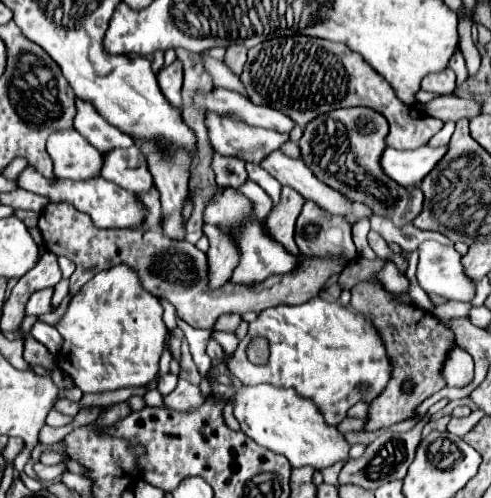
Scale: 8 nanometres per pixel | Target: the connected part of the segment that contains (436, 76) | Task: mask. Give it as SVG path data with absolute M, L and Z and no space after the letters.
M445 69L441 73L431 73L421 81L421 89L441 95L451 95L455 89L455 73L451 69Z

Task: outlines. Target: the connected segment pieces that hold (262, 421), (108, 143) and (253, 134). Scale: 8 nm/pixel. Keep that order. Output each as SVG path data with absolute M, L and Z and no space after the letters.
M243 385L231 397L231 403L241 431L257 445L285 455L291 467L311 465L315 469L325 469L341 459L349 459L349 443L345 437L337 431L337 427L325 425L323 415L313 405L313 401L297 395L295 389L283 389L275 385Z
M77 101L77 115L73 119L73 127L101 153L107 153L111 149L125 149L129 145L133 145L133 139L125 133L121 133L117 127L109 125L109 121L101 119L101 115L97 113L97 109L93 109L93 105L89 105L89 101Z
M207 113L205 127L209 141L217 153L243 157L251 163L259 163L265 155L289 141L289 135L251 127L235 121L235 117L219 117L219 113Z

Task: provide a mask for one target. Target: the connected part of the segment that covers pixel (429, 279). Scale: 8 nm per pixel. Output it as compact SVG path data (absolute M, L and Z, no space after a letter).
M437 241L419 245L417 279L423 291L439 293L449 301L469 303L475 297L475 281L467 277L461 265L461 255L455 247Z

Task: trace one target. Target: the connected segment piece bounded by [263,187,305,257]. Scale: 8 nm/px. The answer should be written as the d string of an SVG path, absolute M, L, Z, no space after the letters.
M283 187L281 201L273 207L273 211L263 221L263 227L269 233L269 237L281 243L295 257L301 255L301 251L295 245L293 235L295 235L295 219L299 217L303 203L305 199L301 197L301 193L297 193L295 189Z

